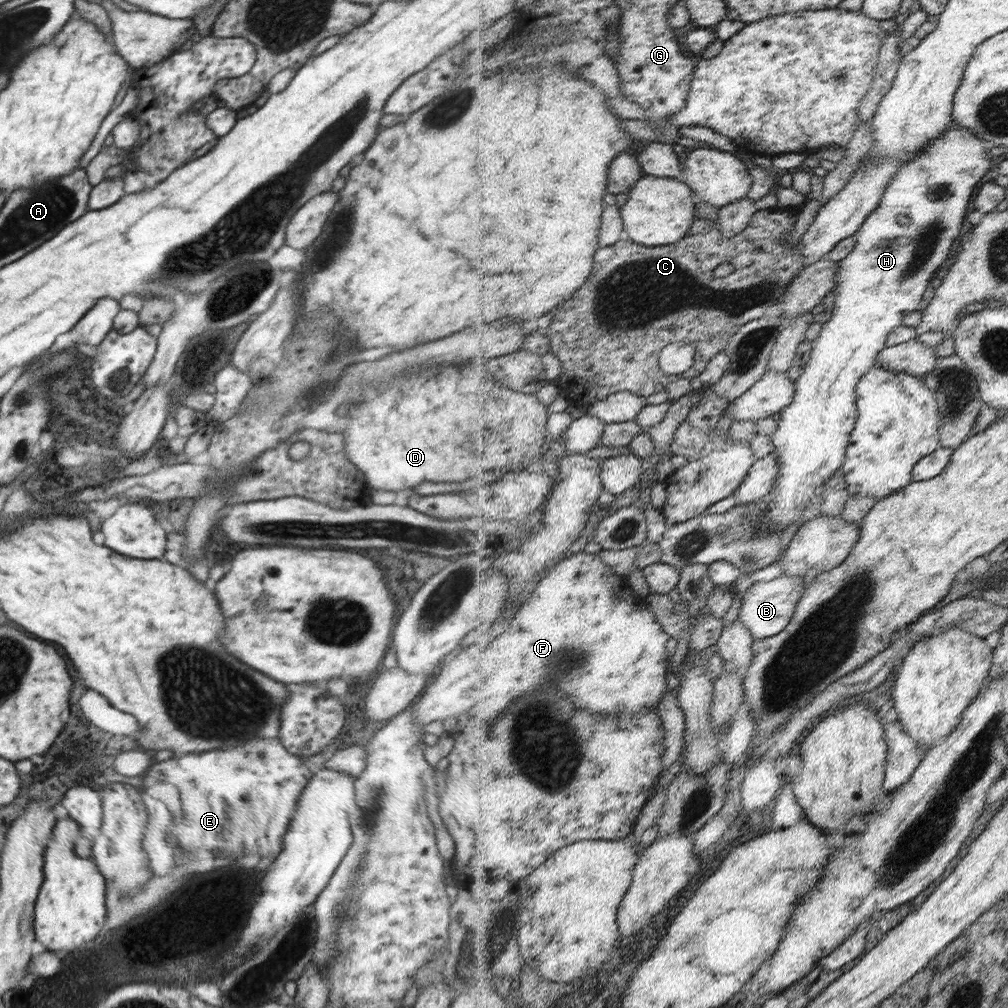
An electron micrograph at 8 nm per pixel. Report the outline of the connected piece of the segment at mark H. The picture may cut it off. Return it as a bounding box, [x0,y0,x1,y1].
[768,121,992,531]

